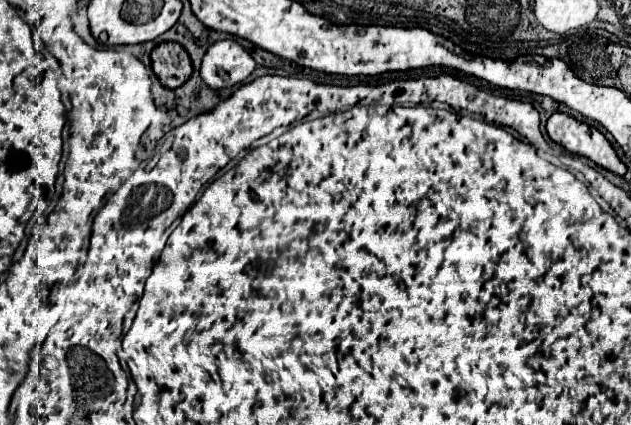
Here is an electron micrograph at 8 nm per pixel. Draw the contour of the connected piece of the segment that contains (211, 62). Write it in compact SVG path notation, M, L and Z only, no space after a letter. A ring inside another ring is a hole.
M218 40L206 50L200 76L210 88L220 90L226 86L242 84L254 68L256 62L244 46L234 40Z

